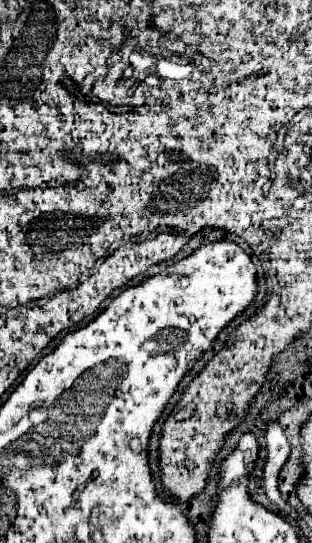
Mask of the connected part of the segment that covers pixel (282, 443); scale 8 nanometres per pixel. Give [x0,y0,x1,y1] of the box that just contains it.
[263,423,295,513]

